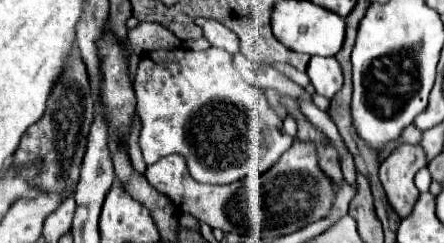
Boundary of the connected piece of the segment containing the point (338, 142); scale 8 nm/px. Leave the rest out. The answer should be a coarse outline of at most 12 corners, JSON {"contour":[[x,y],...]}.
{"contour":[[298,99],[302,113],[328,137],[344,157],[346,149],[334,121],[314,103]]}

